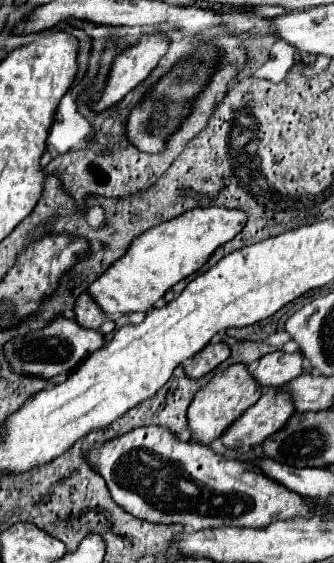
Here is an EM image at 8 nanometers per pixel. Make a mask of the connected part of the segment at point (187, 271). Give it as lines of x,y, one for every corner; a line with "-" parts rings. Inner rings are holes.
194,208
172,220
166,220
138,234
130,242
124,256
120,256
90,284
88,294
108,316
146,312
164,296
168,288
200,270
200,266
218,246
232,240
242,230
244,222
244,212
228,208

